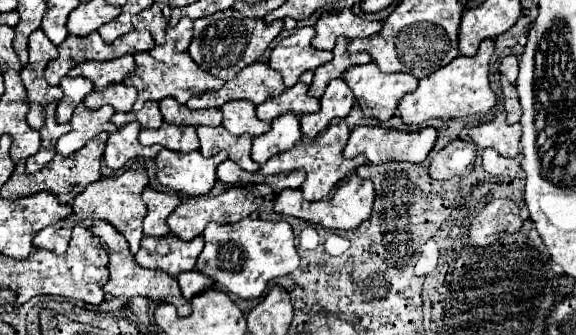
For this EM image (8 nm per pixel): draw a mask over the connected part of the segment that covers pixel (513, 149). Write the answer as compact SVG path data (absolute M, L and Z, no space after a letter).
M505 111L496 115L491 122L471 128L469 136L477 148L495 148L501 156L507 158L515 158L521 152L521 126L507 124Z

